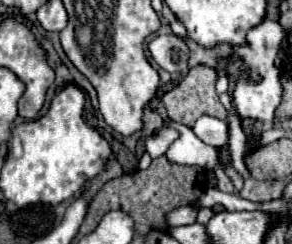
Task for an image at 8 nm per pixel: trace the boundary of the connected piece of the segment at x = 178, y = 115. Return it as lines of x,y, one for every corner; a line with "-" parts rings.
197,65
181,79
181,83
163,95
163,105
171,121
193,127
203,115
225,119
225,109
215,95
215,69
207,65

